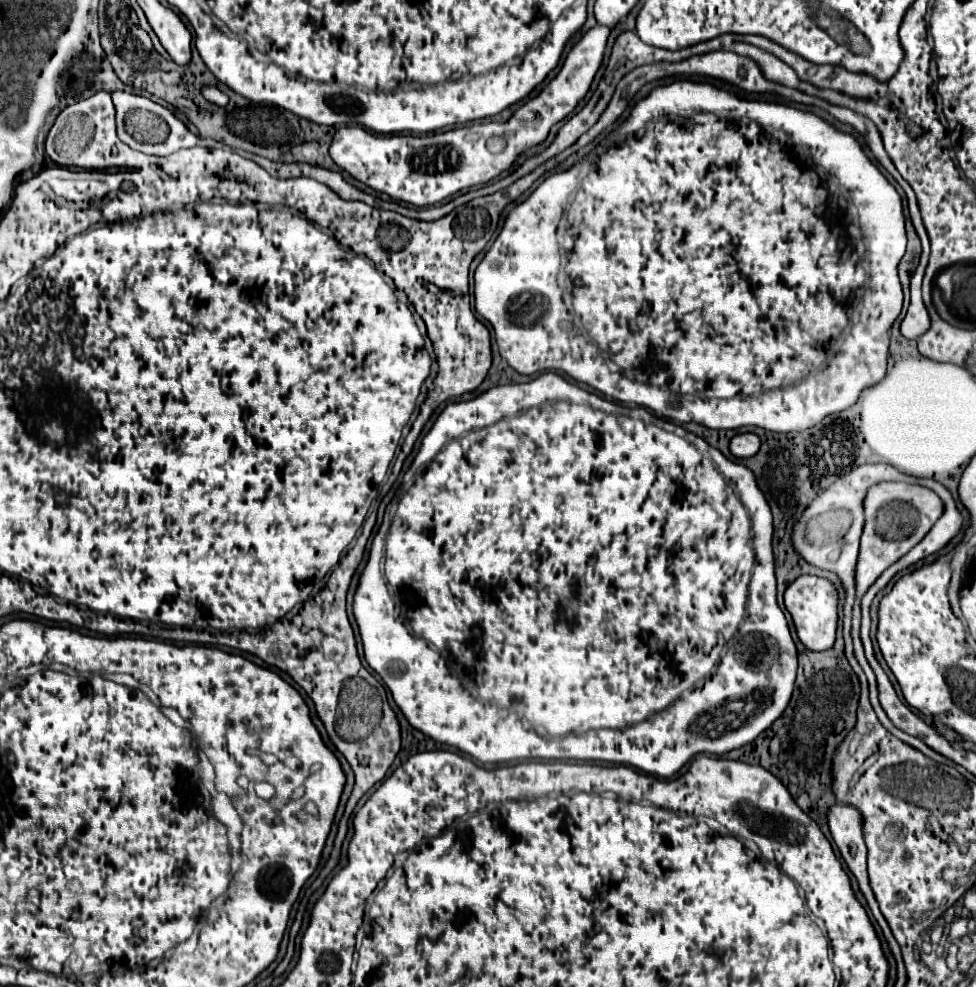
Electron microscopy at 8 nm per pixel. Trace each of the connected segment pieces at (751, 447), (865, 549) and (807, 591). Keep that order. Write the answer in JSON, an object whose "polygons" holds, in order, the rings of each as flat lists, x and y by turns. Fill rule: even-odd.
{"polygons":[[[744,432,744,434,738,434,730,440,730,452,736,456,736,458,748,458,748,456,754,456,756,452,760,450,760,438,752,432]],[[882,482,868,490,868,498,864,500,866,510,866,526,860,542,860,562,856,574,856,602,868,592,868,588,880,578,880,574,898,562,904,554,908,554,936,524,936,520,944,514,944,502,930,488,906,482]],[[804,574,796,578,784,592,784,604,788,612,792,614,796,632,800,642,808,650,828,650,834,646,836,640,836,628,838,628,838,592,832,580,824,576,810,576]]]}

